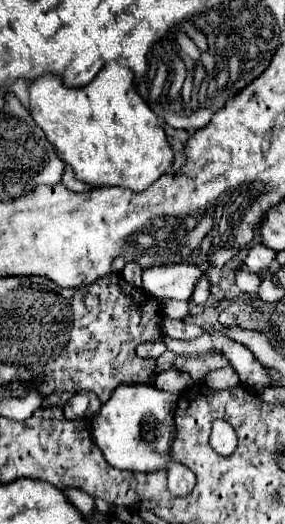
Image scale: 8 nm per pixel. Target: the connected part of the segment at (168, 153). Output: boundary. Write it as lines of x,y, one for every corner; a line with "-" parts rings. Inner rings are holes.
108,63
96,79
82,89
68,89
56,75
40,77
30,83
30,103
32,119
44,131
46,139
54,145
58,157
74,169
76,179
96,185
96,187
126,187
134,191
144,191
158,177
172,171
174,149
166,137
166,131
156,123
154,111
140,99
134,89
134,75
130,69

